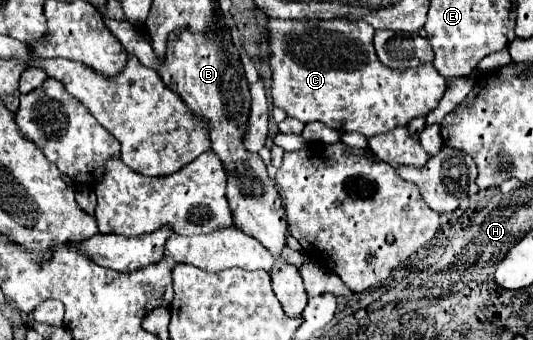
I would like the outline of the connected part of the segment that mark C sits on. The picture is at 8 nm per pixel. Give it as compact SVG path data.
M269 20L271 34L271 98L273 106L287 112L287 116L301 122L323 122L339 132L359 132L367 138L385 134L397 126L409 124L413 118L427 116L443 98L447 86L445 78L431 64L421 64L409 70L391 70L383 66L373 48L373 28L367 22L337 20Z

